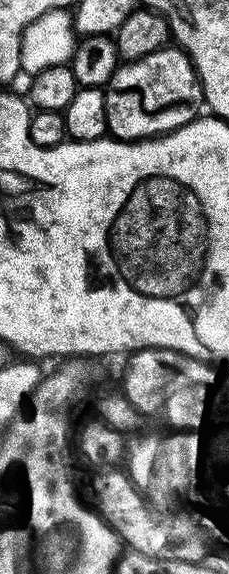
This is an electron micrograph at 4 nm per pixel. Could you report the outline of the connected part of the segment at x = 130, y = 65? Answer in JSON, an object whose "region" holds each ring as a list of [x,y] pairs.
{"region":[[[167,44],[161,50],[152,52],[135,62],[122,62],[117,72],[106,83],[106,129],[113,137],[123,142],[141,142],[144,138],[156,138],[171,134],[193,122],[204,110],[202,81],[190,63],[186,51],[174,44]]]}

